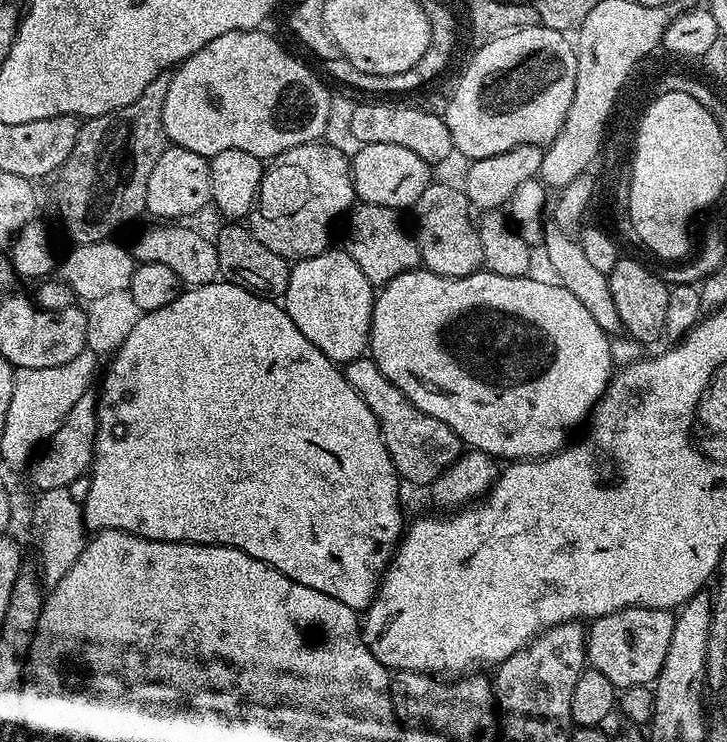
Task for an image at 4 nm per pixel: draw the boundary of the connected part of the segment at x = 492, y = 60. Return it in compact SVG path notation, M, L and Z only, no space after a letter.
M543 26L535 28L520 28L517 32L505 32L503 36L491 37L472 56L472 61L464 68L456 89L451 89L448 98L448 109L444 112L444 121L450 130L453 149L460 151L470 161L478 158L490 158L490 154L502 154L506 150L514 150L514 146L523 144L539 144L547 146L552 139L560 133L566 122L566 114L570 110L570 102L574 98L574 86L576 85L576 49L573 41L563 32L555 32Z

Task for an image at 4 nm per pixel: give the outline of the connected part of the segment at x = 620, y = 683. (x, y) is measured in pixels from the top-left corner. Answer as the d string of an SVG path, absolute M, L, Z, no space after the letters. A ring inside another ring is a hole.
M623 608L621 612L606 614L591 621L586 632L586 660L594 670L606 674L617 690L630 686L651 685L666 662L666 650L670 650L670 638L674 634L675 615L667 608Z

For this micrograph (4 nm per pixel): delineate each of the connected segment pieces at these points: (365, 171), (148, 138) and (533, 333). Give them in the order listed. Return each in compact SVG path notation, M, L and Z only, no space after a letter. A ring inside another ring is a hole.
M374 142L373 144L361 144L355 149L356 153L351 153L350 163L352 165L352 185L356 187L357 197L365 204L377 204L378 206L386 206L397 210L411 209L417 202L418 198L422 198L422 190L426 190L428 184L433 183L434 168L433 165L427 164L422 158L418 158L418 154L414 154L414 150L406 150L406 146L393 146L391 142Z
M167 75L154 78L130 106L93 116L79 125L74 150L55 177L56 208L73 245L115 237L123 224L145 211L146 182L166 147L162 106L168 82Z
M418 267L398 274L398 278L383 285L372 301L370 356L375 360L378 370L382 370L382 374L386 374L386 378L390 378L390 382L394 382L394 386L398 386L408 401L418 406L418 410L430 414L430 418L438 418L438 422L446 422L446 426L450 426L469 449L495 456L500 462L543 460L545 456L559 452L566 444L564 431L575 424L583 425L589 419L614 375L609 333L604 332L598 322L594 322L594 317L582 307L582 302L578 302L578 298L574 298L574 294L570 294L570 290L566 290L559 282L532 279L531 275L503 276L487 270L469 276L439 276Z

